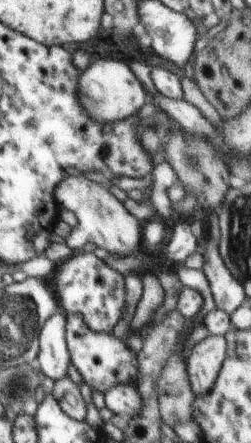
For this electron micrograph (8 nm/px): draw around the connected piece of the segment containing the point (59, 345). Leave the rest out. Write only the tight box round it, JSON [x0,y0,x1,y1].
[38,312,72,382]

